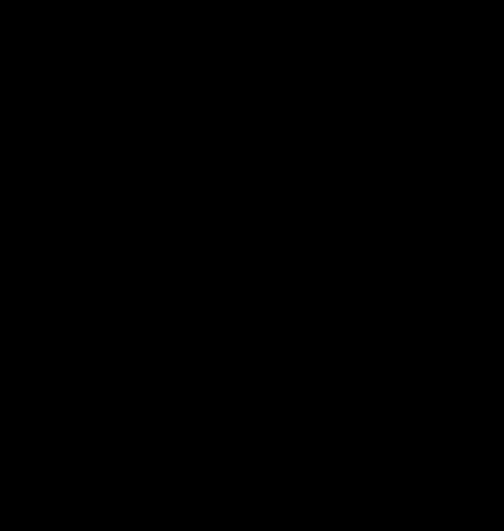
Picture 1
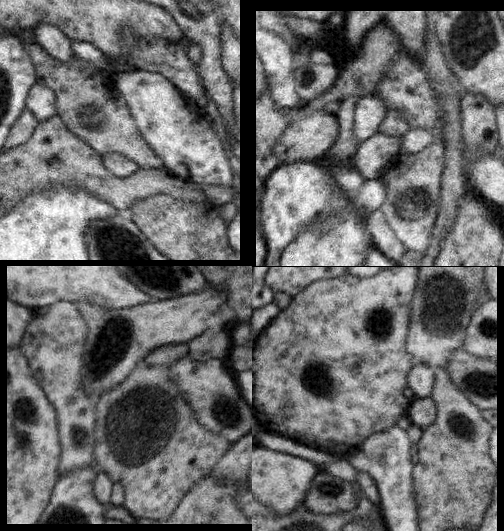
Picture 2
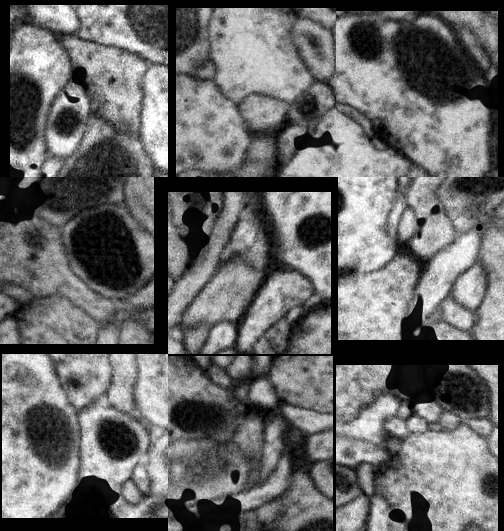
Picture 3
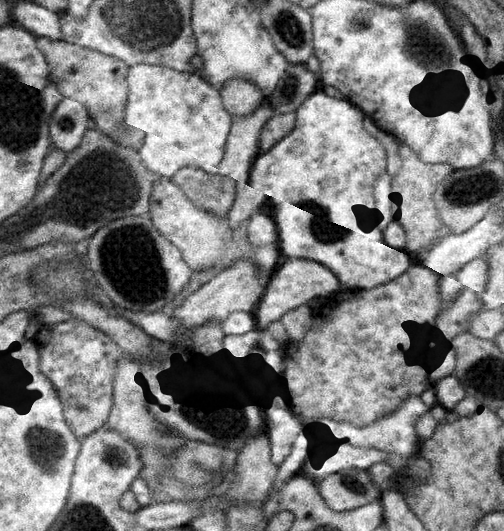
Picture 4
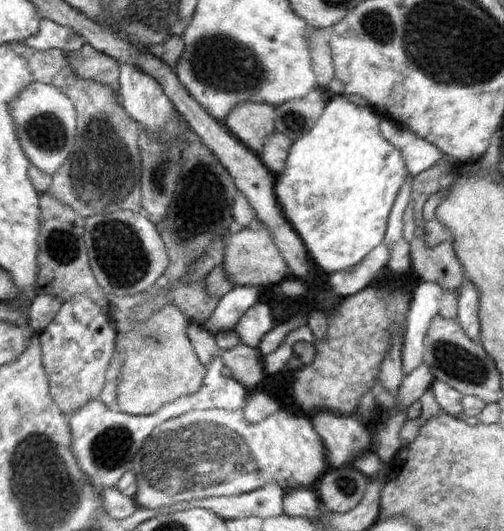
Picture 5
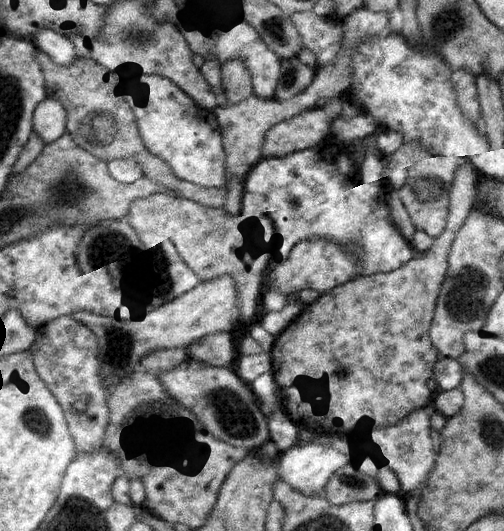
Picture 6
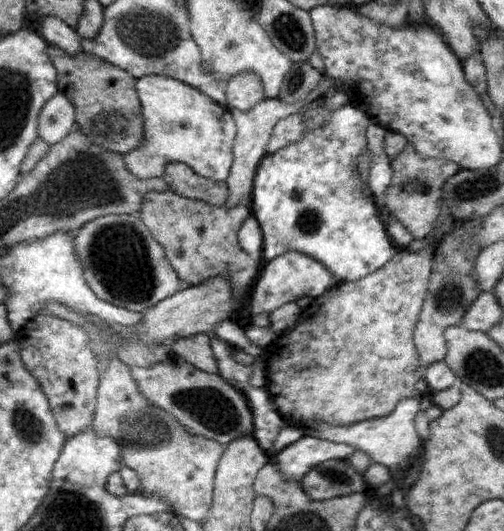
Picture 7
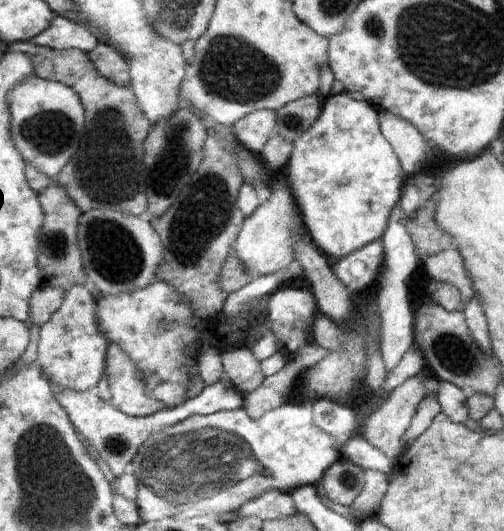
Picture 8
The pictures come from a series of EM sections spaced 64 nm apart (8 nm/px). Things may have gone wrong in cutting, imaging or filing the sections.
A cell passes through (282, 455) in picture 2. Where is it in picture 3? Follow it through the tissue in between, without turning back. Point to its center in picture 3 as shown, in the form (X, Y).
(349, 454)

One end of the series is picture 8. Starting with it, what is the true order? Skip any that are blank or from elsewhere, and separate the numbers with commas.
8, 5, 3, 4, 7, 6, 2

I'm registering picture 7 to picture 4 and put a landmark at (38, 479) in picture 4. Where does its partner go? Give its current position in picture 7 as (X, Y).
(26, 467)

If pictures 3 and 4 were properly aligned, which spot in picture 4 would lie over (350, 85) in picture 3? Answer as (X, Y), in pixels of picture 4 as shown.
(343, 68)

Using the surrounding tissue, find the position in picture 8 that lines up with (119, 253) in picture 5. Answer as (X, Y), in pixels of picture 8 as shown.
(115, 254)

